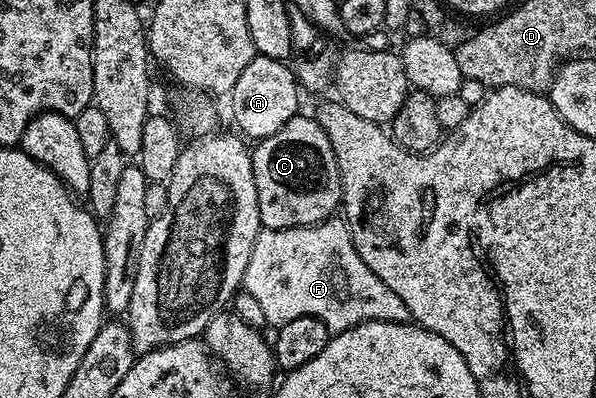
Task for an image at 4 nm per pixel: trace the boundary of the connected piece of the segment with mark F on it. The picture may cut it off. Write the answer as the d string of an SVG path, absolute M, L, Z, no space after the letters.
M331 216L315 226L259 230L242 286L258 301L267 323L274 328L296 320L296 316L319 318L331 335L365 322L411 321L404 300L360 260L342 216Z

